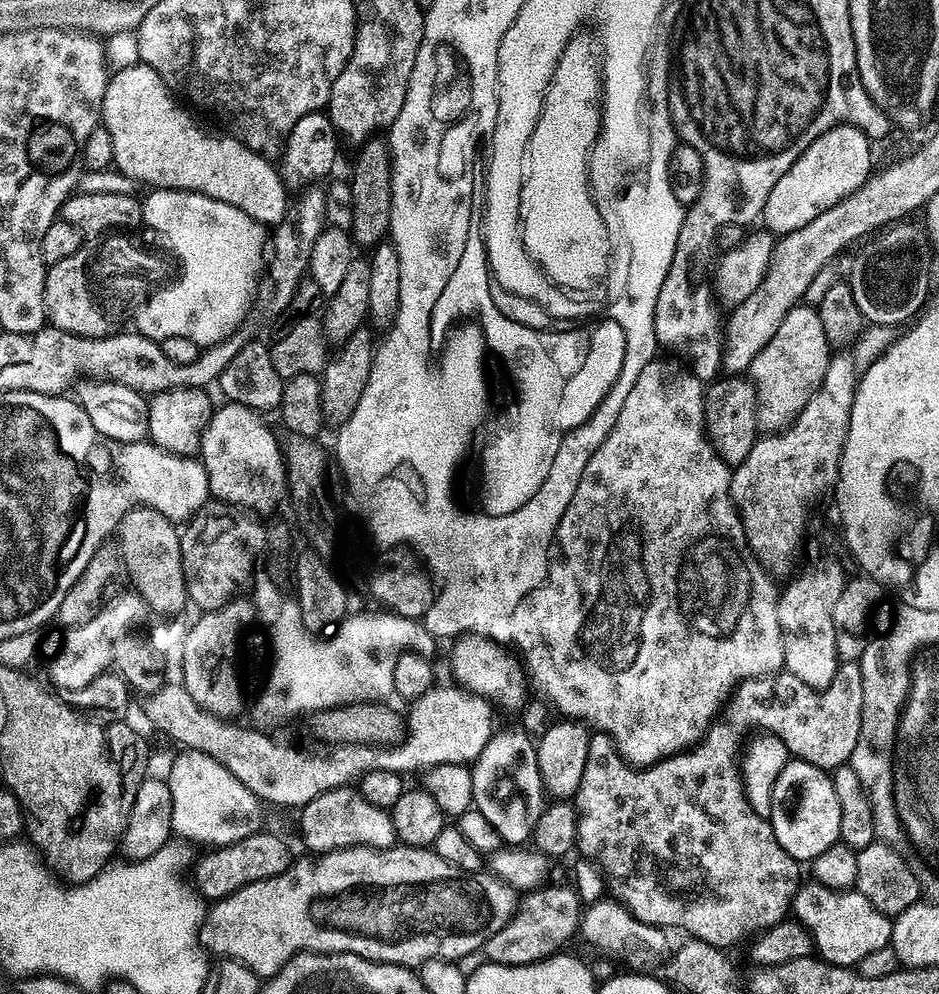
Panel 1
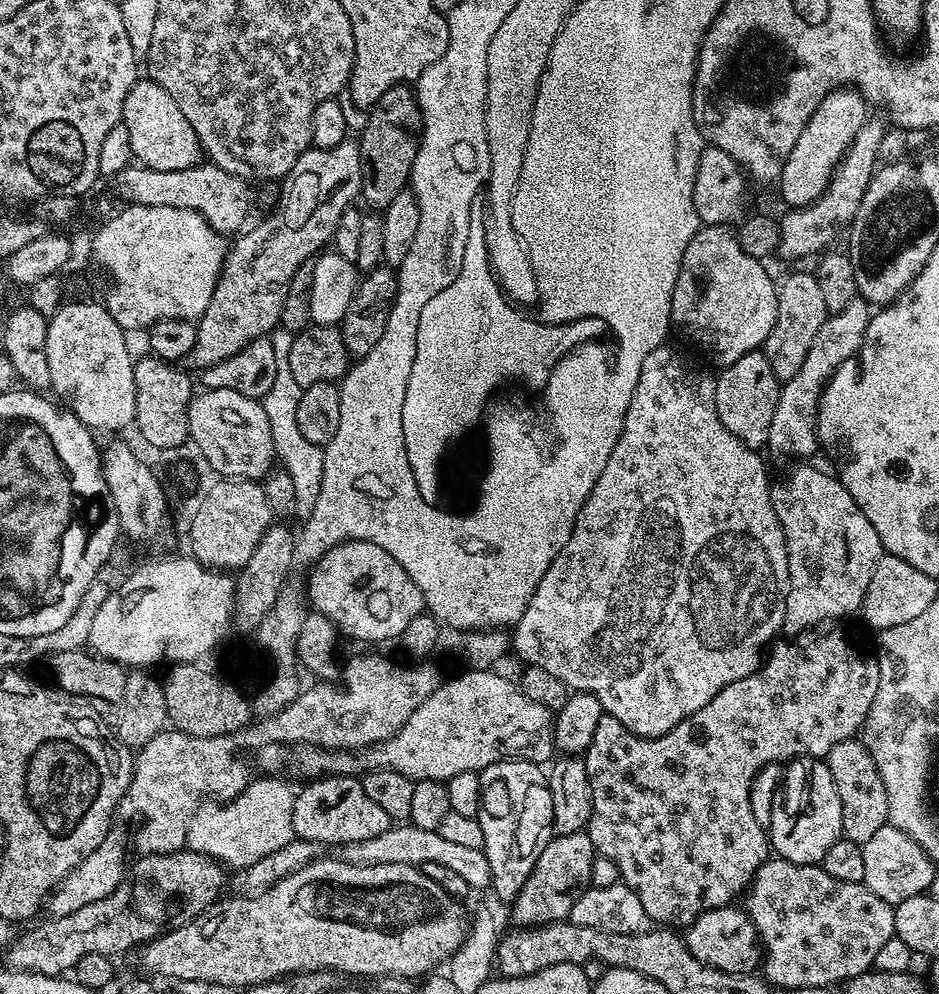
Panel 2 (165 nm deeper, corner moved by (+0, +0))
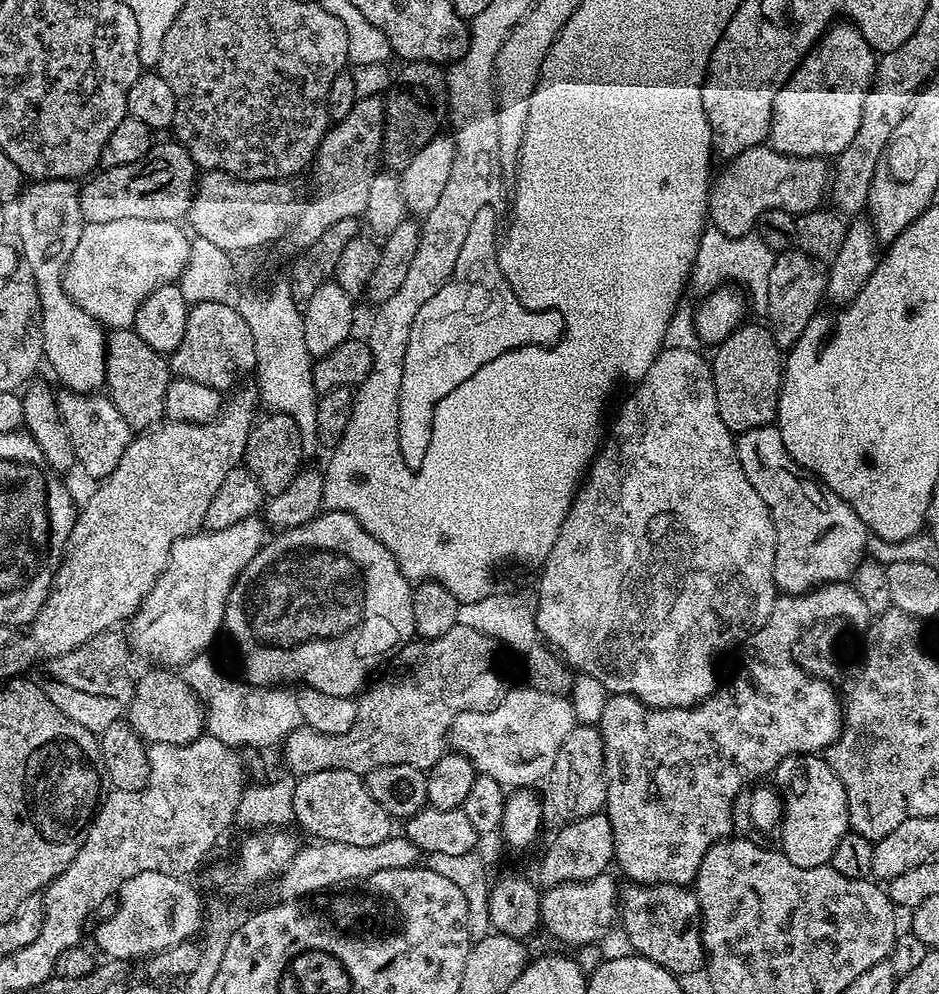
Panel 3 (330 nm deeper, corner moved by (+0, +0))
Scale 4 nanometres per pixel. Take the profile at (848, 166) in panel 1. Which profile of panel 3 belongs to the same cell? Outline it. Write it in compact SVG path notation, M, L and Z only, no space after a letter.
M836 22L829 27L828 31L820 37L815 48L809 51L808 55L801 60L800 65L793 70L792 76L782 86L782 90L776 95L774 102L774 110L770 114L772 131L770 133L770 147L776 152L780 152L783 156L808 157L815 156L817 158L835 158L839 156L842 150L846 150L850 146L850 142L854 142L854 134L858 134L858 126L862 122L862 110L866 102L868 88L872 84L872 76L876 72L876 62L878 56L871 44L866 42L866 38L859 32L855 24L851 22Z

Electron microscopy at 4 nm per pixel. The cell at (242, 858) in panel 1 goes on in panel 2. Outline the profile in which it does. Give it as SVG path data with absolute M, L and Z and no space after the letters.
M199 850L143 856L137 861L105 900L82 906L73 914L50 918L18 937L7 950L5 963L16 971L63 975L73 971L86 954L119 958L136 943L164 935L169 931L168 915L176 900L189 912L189 917L195 918L221 899L225 865Z

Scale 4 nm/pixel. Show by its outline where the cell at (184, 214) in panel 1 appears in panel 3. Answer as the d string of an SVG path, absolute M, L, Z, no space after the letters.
M121 218L118 222L85 223L78 246L65 268L64 290L74 303L92 315L105 329L132 328L136 323L138 306L158 286L179 281L190 254L190 236L175 220L154 218Z

